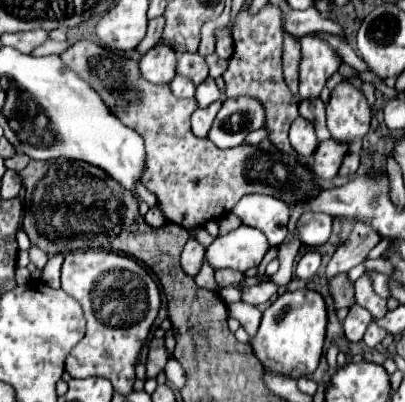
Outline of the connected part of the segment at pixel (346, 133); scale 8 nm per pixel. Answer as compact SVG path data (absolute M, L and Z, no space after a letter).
M342 82L340 86L336 86L332 90L330 102L326 106L326 124L328 130L332 134L332 138L340 144L352 144L354 140L362 140L368 130L370 130L370 108L366 104L366 98L362 94L362 90L356 90L354 86L348 86L348 82Z

